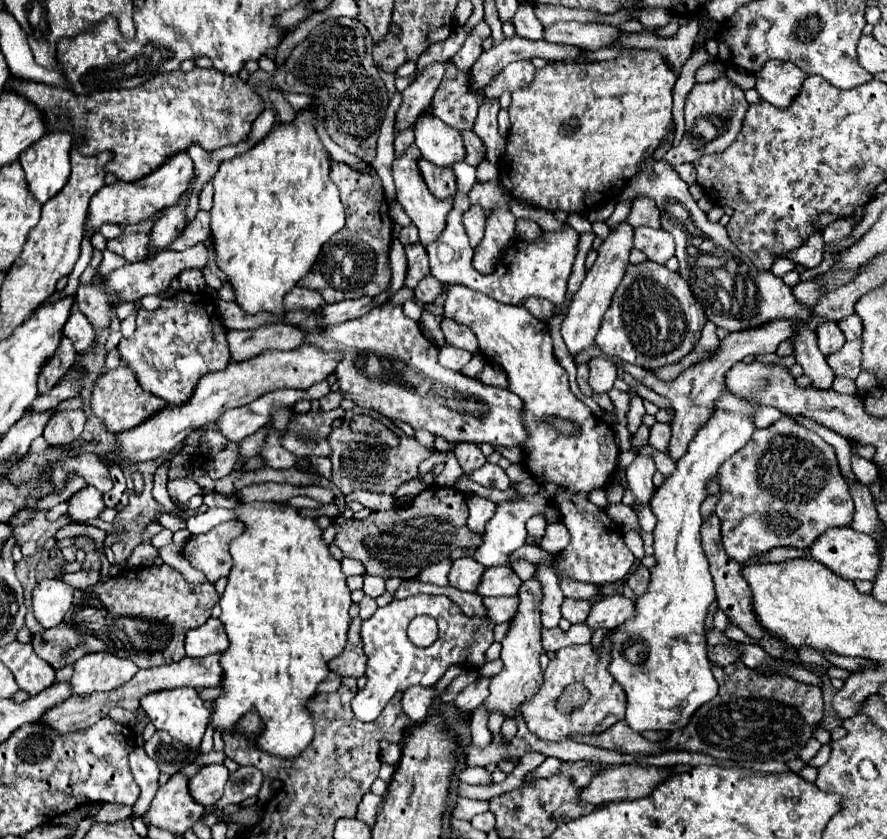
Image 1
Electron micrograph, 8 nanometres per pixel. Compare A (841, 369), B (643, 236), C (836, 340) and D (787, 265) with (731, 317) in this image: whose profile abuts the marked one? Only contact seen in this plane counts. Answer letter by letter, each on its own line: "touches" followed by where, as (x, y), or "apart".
A: touches (830, 367)
B: touches (672, 238)
C: touches (817, 345)
D: touches (776, 275)

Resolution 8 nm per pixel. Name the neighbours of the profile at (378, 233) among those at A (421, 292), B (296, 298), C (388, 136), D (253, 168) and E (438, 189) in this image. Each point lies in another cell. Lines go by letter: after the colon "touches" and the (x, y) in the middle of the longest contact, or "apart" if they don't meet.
A: apart
B: touches (315, 291)
C: touches (381, 181)
D: touches (343, 207)
E: apart

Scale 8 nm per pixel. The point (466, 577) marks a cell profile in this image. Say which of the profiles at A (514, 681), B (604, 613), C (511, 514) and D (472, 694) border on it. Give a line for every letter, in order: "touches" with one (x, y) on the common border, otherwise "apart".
A: apart
B: apart
C: touches (478, 562)
D: apart

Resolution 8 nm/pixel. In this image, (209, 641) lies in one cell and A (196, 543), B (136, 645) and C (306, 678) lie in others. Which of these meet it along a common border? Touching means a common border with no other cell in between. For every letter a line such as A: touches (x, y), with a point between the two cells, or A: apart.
A: apart
B: touches (189, 630)
C: touches (225, 633)

